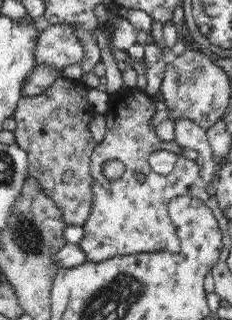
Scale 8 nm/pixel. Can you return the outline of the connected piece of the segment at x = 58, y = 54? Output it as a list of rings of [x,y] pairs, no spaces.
[[[52,24],[42,31],[35,47],[35,60],[54,69],[64,70],[83,62],[85,51],[80,38],[72,33],[68,24]]]

